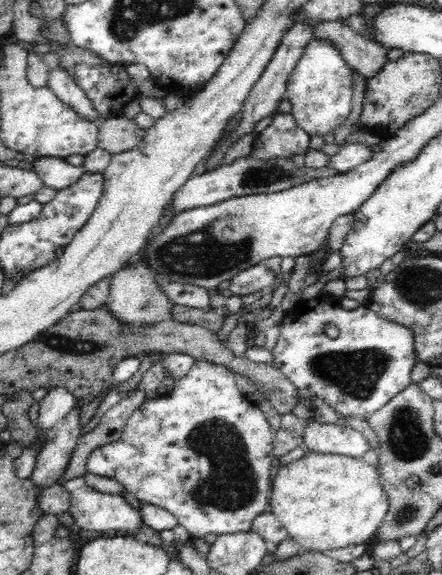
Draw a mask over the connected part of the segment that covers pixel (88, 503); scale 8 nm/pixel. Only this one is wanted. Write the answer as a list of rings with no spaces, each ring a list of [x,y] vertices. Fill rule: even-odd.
[[[83,476],[74,479],[66,479],[61,485],[70,496],[70,505],[68,512],[75,520],[74,528],[77,530],[95,531],[103,534],[117,534],[128,536],[141,536],[140,531],[143,528],[144,520],[140,513],[134,507],[130,507],[124,496],[118,494],[108,494],[97,491],[87,484]]]

